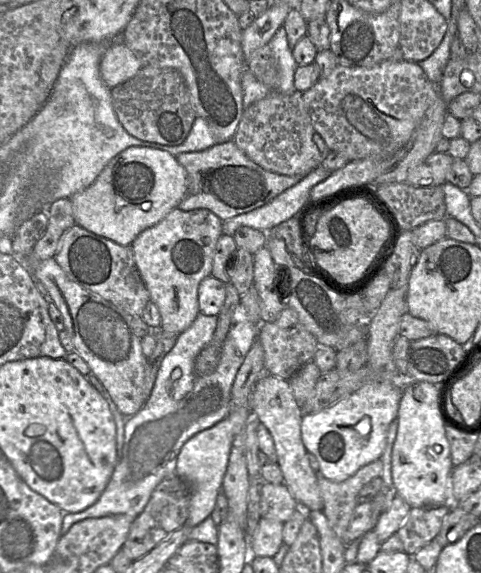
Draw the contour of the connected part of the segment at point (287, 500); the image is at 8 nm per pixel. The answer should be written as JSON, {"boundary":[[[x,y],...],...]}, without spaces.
{"boundary":[[[264,483],[261,491],[262,518],[285,522],[297,508],[301,508],[286,484]]]}

